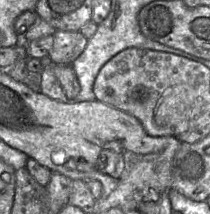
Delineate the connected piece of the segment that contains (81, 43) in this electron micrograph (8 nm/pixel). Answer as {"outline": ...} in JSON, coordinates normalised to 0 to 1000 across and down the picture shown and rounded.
{"outline":[[[271,140],[233,271],[262,304],[338,304],[400,238],[419,182],[381,145]]]}

